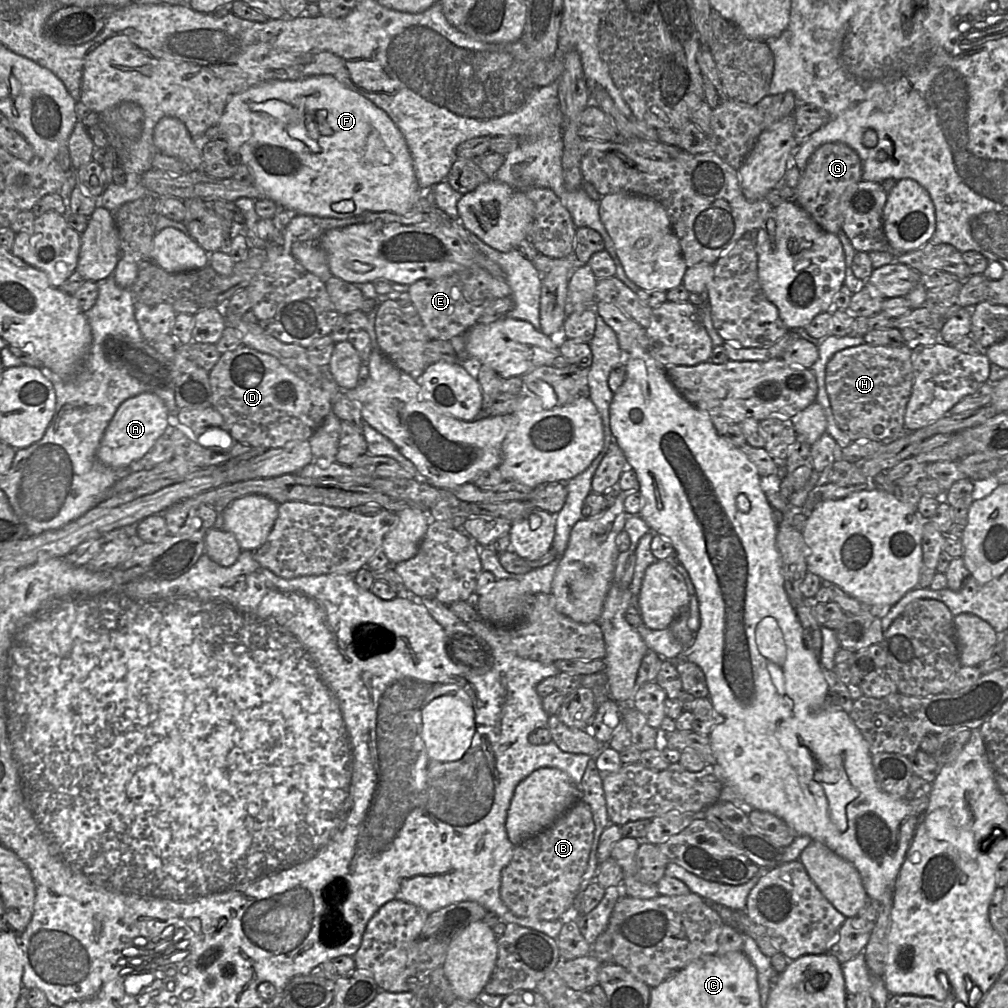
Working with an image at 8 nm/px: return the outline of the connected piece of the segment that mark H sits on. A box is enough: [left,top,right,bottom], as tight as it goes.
[825,345,914,443]

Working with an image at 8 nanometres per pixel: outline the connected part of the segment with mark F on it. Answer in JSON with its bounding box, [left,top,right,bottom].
[217,75,421,218]

